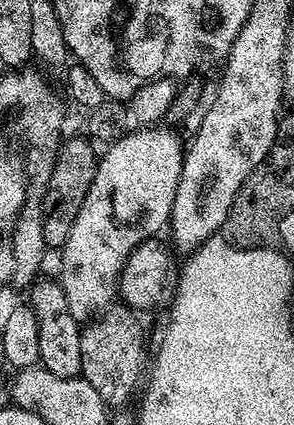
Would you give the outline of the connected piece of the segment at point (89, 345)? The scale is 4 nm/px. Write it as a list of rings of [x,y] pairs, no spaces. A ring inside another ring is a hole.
[[[117,305],[106,306],[81,330],[82,366],[80,377],[85,378],[87,384],[91,384],[91,388],[95,388],[95,392],[99,392],[99,396],[109,408],[124,407],[128,403],[125,401],[136,392],[137,385],[141,382],[141,373],[144,370],[146,373],[147,370],[147,362],[145,366],[145,342],[141,336],[141,326],[137,323],[138,315],[128,305],[125,305],[126,307]]]

